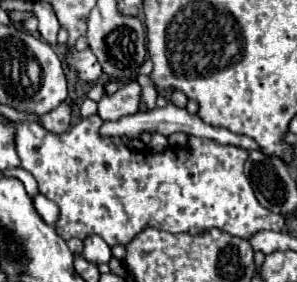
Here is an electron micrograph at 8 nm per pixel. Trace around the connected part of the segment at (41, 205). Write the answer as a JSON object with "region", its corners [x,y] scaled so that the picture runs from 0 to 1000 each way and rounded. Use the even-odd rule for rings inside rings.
{"region":[[[128,688],[128,695],[114,695],[114,738],[128,745],[128,759],[141,766],[141,780],[148,780],[155,794],[168,794],[168,801],[189,794],[202,752],[195,752],[195,730],[189,730],[175,709],[162,709],[155,695]]]}

